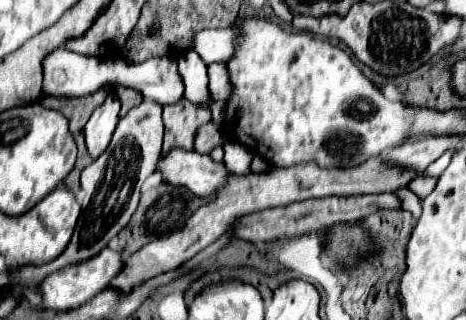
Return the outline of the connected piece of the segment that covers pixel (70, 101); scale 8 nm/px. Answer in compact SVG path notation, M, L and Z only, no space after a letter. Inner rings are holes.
M99 90L87 98L43 98L41 104L47 108L55 108L57 112L65 114L65 118L69 120L71 134L77 134L83 130L89 116L105 100L105 96L107 96L107 92Z

